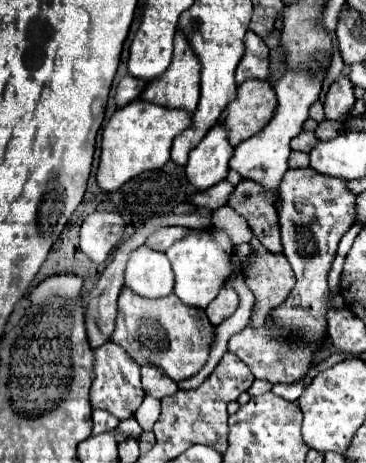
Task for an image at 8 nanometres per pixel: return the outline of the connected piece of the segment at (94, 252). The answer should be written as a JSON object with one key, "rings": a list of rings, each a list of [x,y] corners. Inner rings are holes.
{"rings":[[[93,212],[81,226],[81,250],[97,264],[123,240],[125,220],[117,212]]]}

